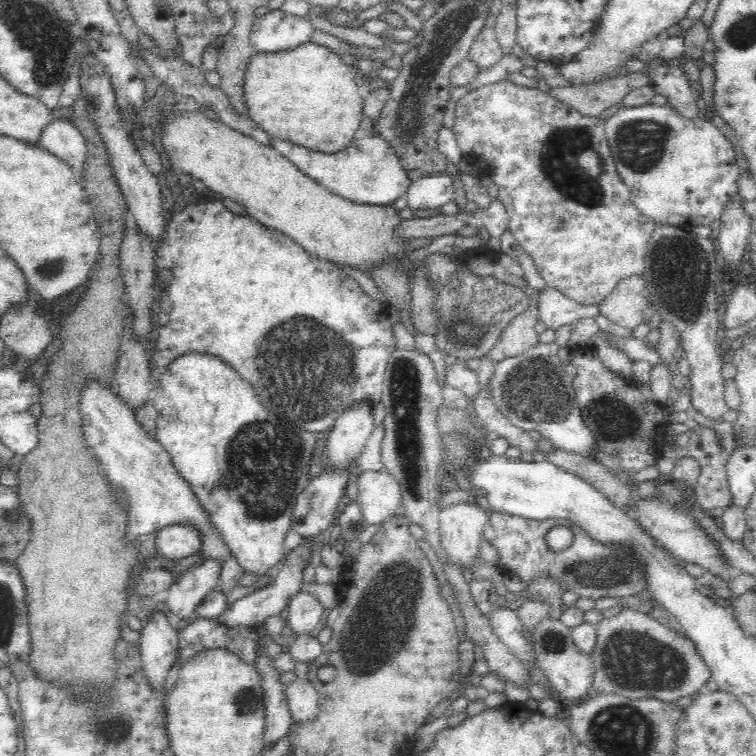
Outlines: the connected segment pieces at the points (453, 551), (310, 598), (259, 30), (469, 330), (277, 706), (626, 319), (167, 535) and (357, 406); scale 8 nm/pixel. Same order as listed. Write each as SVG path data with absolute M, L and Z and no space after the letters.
M458 502L439 509L438 524L440 536L448 555L459 564L471 566L478 556L478 540L483 534L489 516L477 504Z
M302 590L296 594L287 606L288 626L296 635L312 634L320 628L323 606L318 598L310 592Z
M274 9L257 16L249 42L256 52L278 52L310 41L312 25L300 17Z
M445 253L427 254L420 262L422 274L432 291L432 308L430 311L436 315L434 322L434 340L438 350L448 354L449 358L460 358L462 361L470 359L483 359L497 346L503 332L519 314L522 314L531 300L529 296L518 286L500 281L493 274L480 274L474 272L467 265L467 261L460 257L449 256Z
M264 650L264 655L259 656L256 669L259 671L259 674L261 674L261 685L264 688L265 727L262 752L265 753L266 751L272 750L280 740L288 738L293 723L290 721L291 711L285 696L285 685L279 680L280 673L272 670L271 661L266 655L266 650Z
M630 274L620 279L614 290L599 304L601 315L628 329L642 323L646 301L646 279Z
M174 522L157 532L155 544L163 558L177 561L203 548L205 534L191 522Z
M356 400L334 420L332 430L326 434L329 466L349 466L356 461L375 427L375 404L371 400Z

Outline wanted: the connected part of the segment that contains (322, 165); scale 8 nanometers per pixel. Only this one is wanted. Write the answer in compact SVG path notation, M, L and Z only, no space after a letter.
M381 88L372 91L371 96L363 102L363 114L371 120L371 128L364 138L354 138L343 150L336 153L315 152L310 148L286 140L274 139L273 148L280 151L290 162L293 162L302 172L305 172L320 186L332 194L367 205L392 205L400 196L406 196L412 179L400 162L394 147L386 137L380 135L377 122L381 110L389 99L390 91Z

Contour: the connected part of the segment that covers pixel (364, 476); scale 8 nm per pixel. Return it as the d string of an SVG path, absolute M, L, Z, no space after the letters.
M366 470L356 475L359 495L355 500L364 513L369 524L379 524L385 522L394 515L398 504L403 503L400 483L393 474L386 470Z

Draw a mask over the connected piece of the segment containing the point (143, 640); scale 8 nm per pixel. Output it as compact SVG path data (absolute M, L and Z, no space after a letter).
M168 602L164 610L150 612L148 622L140 632L139 643L141 644L142 660L145 671L153 686L156 686L168 670L175 670L174 660L180 642L180 631L170 624L170 609Z

